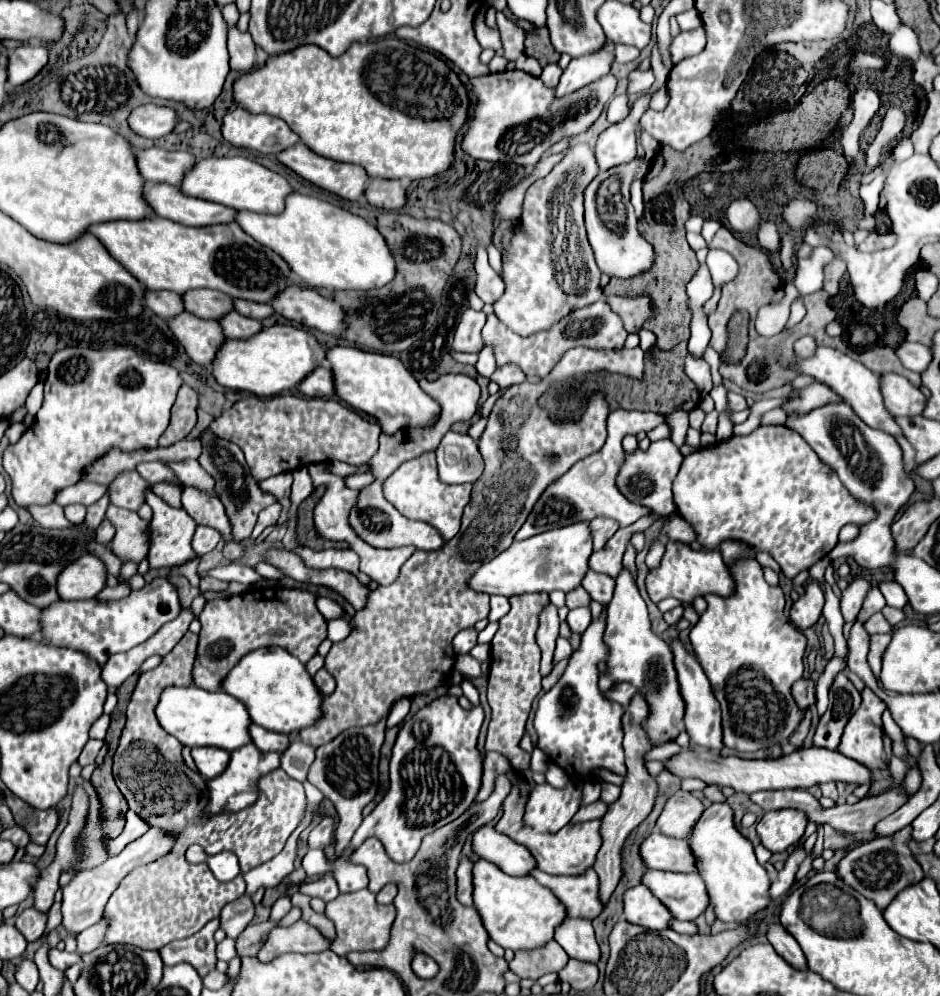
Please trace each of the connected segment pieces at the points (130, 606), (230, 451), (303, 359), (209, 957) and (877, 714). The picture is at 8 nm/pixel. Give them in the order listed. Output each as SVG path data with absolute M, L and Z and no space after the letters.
M155 578L153 582L145 584L145 588L131 592L127 598L119 602L103 602L97 598L91 600L59 600L43 610L43 636L47 644L67 646L79 652L89 654L101 666L107 662L111 654L125 652L149 636L153 636L163 624L171 622L179 608L179 594L167 578Z
M203 430L203 452L199 456L199 464L201 468L213 476L215 480L215 488L219 488L219 500L225 506L227 518L231 520L231 532L235 532L235 540L245 540L249 538L255 522L257 522L257 514L267 508L269 504L275 502L275 498L267 492L263 492L257 482L253 480L251 472L247 472L247 462L245 456L241 452L241 448L229 440L223 440L219 436L211 436L211 432Z
M275 324L249 340L225 340L213 364L213 376L229 390L247 390L255 396L271 398L289 390L297 390L303 376L311 374L321 362L325 362L325 348L311 332Z
M219 918L209 920L197 934L175 940L159 950L159 956L165 966L175 966L181 962L191 964L201 978L205 978L211 970L215 970L215 932L219 930Z
M865 688L861 692L861 696L863 696L863 702L845 726L845 732L843 732L841 744L839 744L839 752L843 752L845 756L849 756L853 760L859 760L861 764L869 766L871 770L879 770L879 768L885 768L893 756L891 740L885 736L883 724L881 724L881 714L885 710L885 702L871 688Z

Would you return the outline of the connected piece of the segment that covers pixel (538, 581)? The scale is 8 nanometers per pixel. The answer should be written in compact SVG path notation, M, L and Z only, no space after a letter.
M589 522L569 524L563 528L547 530L539 536L531 536L523 542L513 542L497 558L483 564L473 574L469 584L477 592L487 592L491 596L501 594L507 598L525 592L551 592L551 590L569 592L581 584L591 554L593 554L593 536Z

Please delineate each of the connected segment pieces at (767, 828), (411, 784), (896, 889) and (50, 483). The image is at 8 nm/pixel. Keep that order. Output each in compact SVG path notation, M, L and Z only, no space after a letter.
M773 810L765 812L761 822L757 822L757 834L761 844L771 852L785 852L795 846L803 836L807 826L807 816L795 810Z
M441 696L435 704L405 720L393 746L389 790L361 822L351 846L357 848L375 836L393 860L407 862L415 856L425 834L459 818L473 804L481 788L483 756L477 750L481 724L483 708L463 710L455 696Z
M911 826L901 828L899 832L895 832L893 836L885 836L885 838L875 838L869 844L857 846L853 850L849 850L841 862L839 862L839 874L843 878L845 884L849 884L851 888L855 888L857 892L861 892L865 898L873 900L881 910L887 908L887 904L907 886L919 882L923 878L923 870L917 864L911 848L909 848L909 840L911 840Z
M127 346L91 350L91 348L63 348L57 350L49 362L45 380L45 402L17 444L9 444L3 454L3 468L13 482L13 498L21 508L47 506L55 496L81 480L81 474L113 448L133 452L141 448L157 448L159 438L169 424L169 410L183 380L179 372L165 364L141 358Z

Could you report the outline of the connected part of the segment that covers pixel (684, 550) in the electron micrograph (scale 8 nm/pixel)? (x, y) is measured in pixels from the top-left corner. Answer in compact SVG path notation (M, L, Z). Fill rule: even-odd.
M677 540L667 542L667 550L661 564L649 570L645 584L647 584L649 598L655 604L661 602L663 598L677 598L685 604L691 604L695 596L705 596L705 594L729 596L733 592L733 580L729 576L729 568L723 562L719 550L699 552L699 550L691 550L689 544L679 544Z

